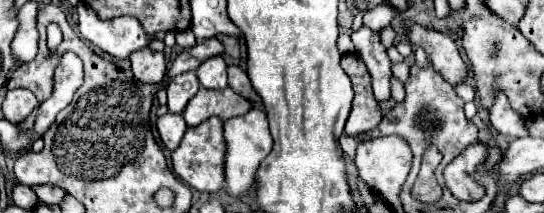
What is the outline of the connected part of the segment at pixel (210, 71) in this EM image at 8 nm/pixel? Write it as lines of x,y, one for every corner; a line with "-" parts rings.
221,56
205,60
197,68
195,74
197,74
197,78
199,78
199,82
201,82
203,88
213,90
215,86
219,86
219,88
227,86
227,64
225,64
225,60

